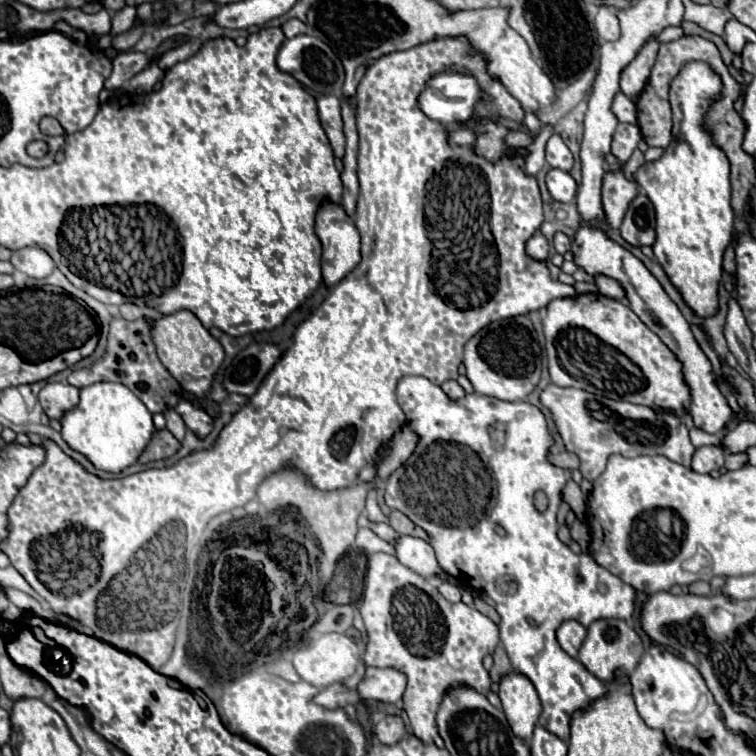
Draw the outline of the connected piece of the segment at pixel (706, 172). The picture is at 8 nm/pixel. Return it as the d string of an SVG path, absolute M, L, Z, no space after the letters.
M689 62L685 64L685 68L679 72L679 76L673 80L671 84L671 94L669 94L669 100L671 100L671 108L673 108L673 142L671 146L663 152L663 156L657 160L657 162L647 162L645 168L639 168L637 174L635 174L635 182L639 184L641 190L645 190L645 194L649 196L649 200L653 202L655 206L655 218L657 218L657 238L655 238L655 244L653 244L653 252L655 252L655 258L657 262L661 264L661 268L665 270L667 278L671 280L671 284L679 290L679 294L683 296L685 304L701 318L709 318L709 316L715 316L717 310L719 310L719 280L721 280L721 274L723 274L723 254L727 250L727 246L731 244L733 240L733 222L735 222L735 216L733 216L733 210L731 210L731 186L729 186L729 162L727 162L727 156L717 148L713 146L713 142L709 140L709 134L701 130L701 116L705 114L707 106L711 100L715 100L719 96L719 90L721 90L721 80L719 76L705 64L705 62Z

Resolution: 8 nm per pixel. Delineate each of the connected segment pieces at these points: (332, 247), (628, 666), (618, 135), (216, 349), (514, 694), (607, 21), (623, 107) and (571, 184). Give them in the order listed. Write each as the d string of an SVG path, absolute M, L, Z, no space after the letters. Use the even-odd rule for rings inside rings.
M325 202L317 212L315 232L317 232L319 240L323 242L323 256L321 256L323 282L325 282L325 286L335 286L361 262L357 226L353 224L353 218L349 218L341 206Z
M597 620L587 628L587 638L579 650L577 660L601 682L611 684L617 680L617 670L623 670L625 674L633 672L637 666L637 660L641 658L643 644L637 632L623 620Z
M619 123L611 144L611 153L619 162L621 166L629 160L629 156L633 154L637 144L641 140L641 134L639 134L639 127L630 123Z
M179 310L175 314L167 314L161 318L149 318L151 324L151 338L157 348L157 356L163 362L163 366L171 372L171 376L191 394L203 398L205 392L211 386L211 378L221 366L225 354L221 344L209 334L209 330L197 320L197 316L189 310ZM205 356L211 356L211 364L207 366L203 362Z
M517 672L505 674L499 682L499 698L515 736L529 742L541 714L541 702L531 680Z
M599 6L599 12L595 16L595 28L601 40L617 40L617 36L621 36L621 28L615 8Z
M617 94L615 102L613 102L613 112L619 118L619 122L635 122L635 104L631 98L627 98L625 94Z
M553 168L549 174L547 174L547 188L551 192L551 196L557 200L557 202L573 202L575 196L577 196L577 182L563 170L557 170Z

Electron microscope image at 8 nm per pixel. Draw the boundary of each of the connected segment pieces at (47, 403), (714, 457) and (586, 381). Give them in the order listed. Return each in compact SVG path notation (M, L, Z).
M47 384L39 392L39 402L49 418L61 420L65 412L73 410L79 404L79 390L71 384Z
M701 446L693 454L691 468L695 472L711 474L711 472L723 468L723 462L725 462L725 454L721 452L721 448L717 448L717 446Z
M577 294L573 298L557 298L547 306L543 318L543 332L547 340L547 358L551 382L557 386L573 386L599 396L609 396L613 400L625 400L633 404L643 404L657 410L667 410L677 416L689 412L689 390L683 382L681 362L675 354L653 334L629 306L607 298L603 294Z

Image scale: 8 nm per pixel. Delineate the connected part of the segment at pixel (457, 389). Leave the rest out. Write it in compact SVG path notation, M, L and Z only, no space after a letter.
M449 380L449 382L445 382L443 386L443 392L451 398L451 400L459 400L459 398L463 398L465 396L465 392L463 392L463 388L455 382L455 380Z

